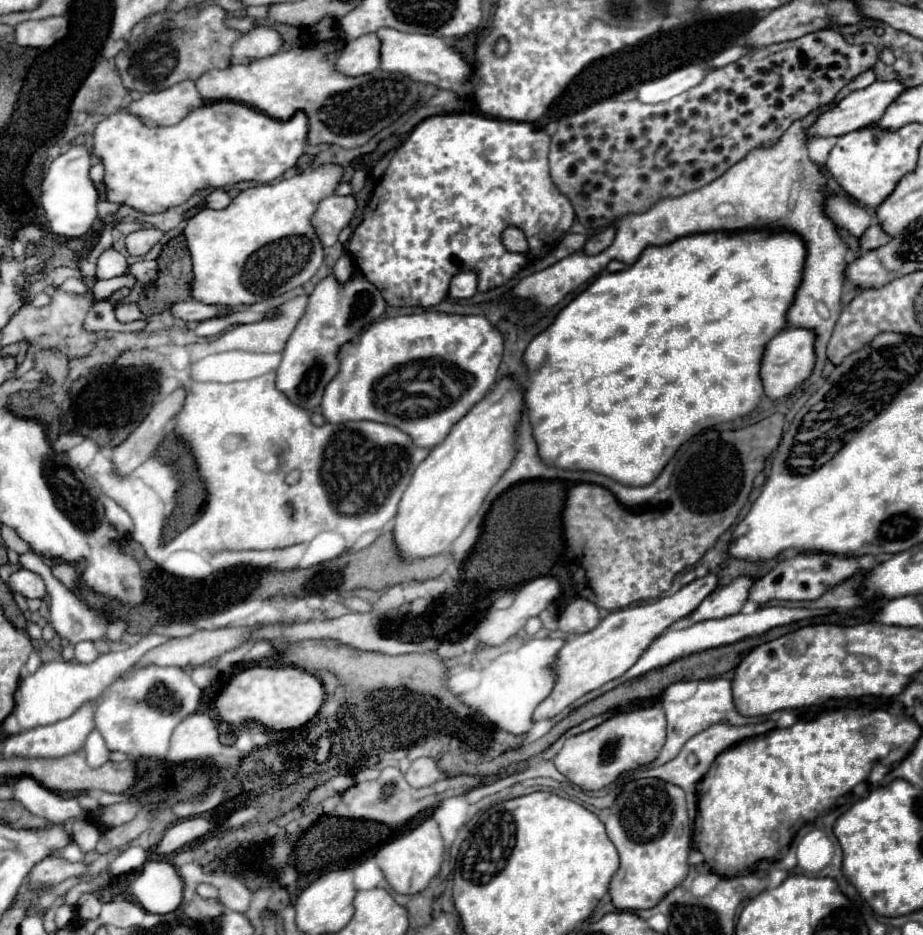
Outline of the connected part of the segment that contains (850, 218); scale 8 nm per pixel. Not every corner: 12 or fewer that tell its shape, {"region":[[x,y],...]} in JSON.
{"region":[[831,193],[825,215],[861,237],[871,215],[849,197]]}

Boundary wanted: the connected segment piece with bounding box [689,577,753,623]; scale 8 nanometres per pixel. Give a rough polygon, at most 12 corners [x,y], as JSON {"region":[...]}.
{"region":[[739,577],[713,591],[689,615],[691,621],[735,615],[753,579]]}

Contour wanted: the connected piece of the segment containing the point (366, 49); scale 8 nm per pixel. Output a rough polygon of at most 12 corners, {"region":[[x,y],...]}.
{"region":[[375,33],[349,41],[335,69],[349,77],[379,69]]}

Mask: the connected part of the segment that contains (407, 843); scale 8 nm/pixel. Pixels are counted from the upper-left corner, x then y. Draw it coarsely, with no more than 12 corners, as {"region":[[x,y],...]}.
{"region":[[435,819],[375,853],[395,893],[415,895],[441,871]]}

